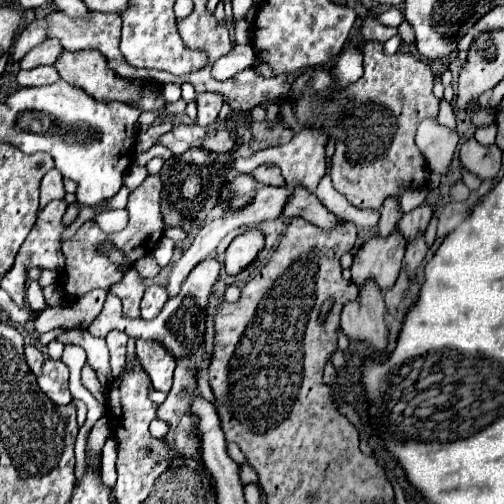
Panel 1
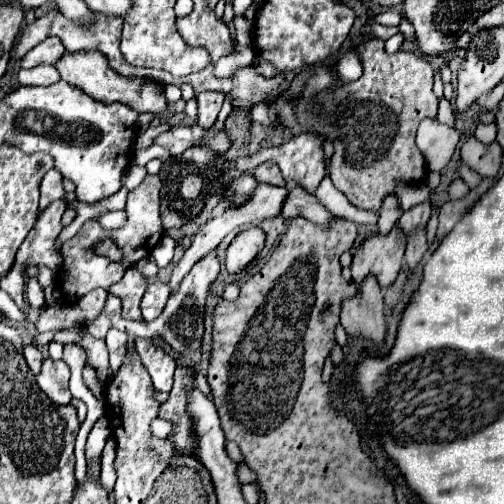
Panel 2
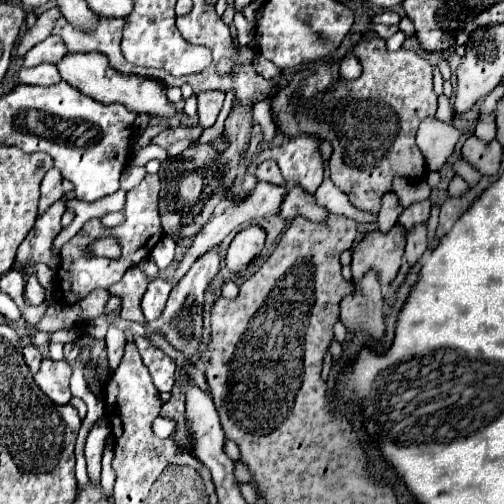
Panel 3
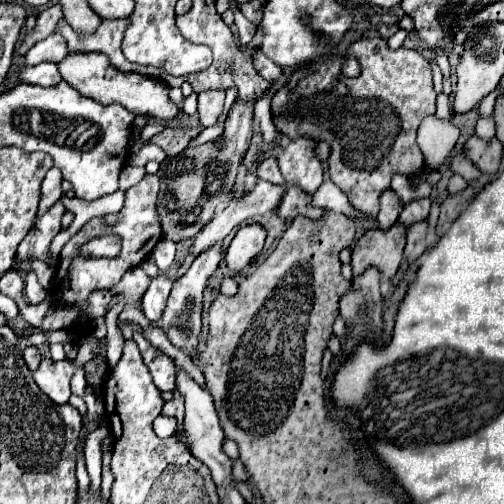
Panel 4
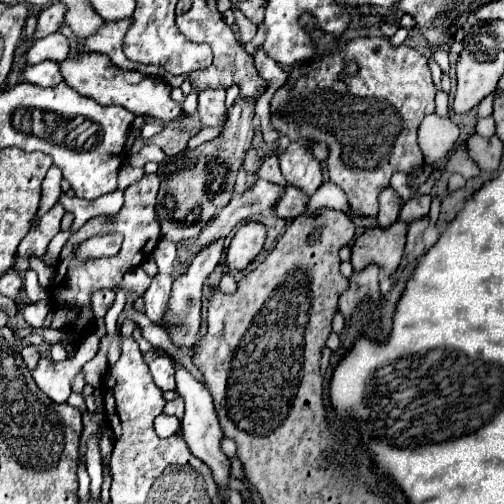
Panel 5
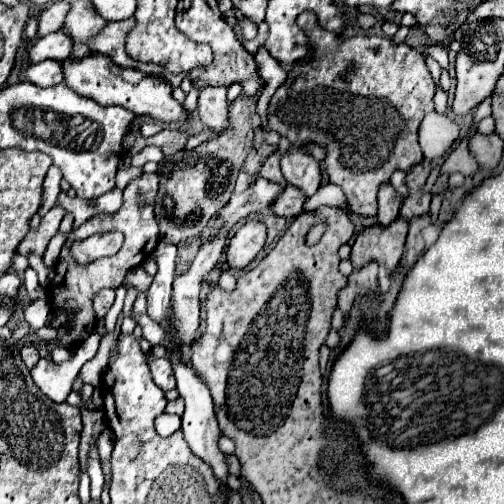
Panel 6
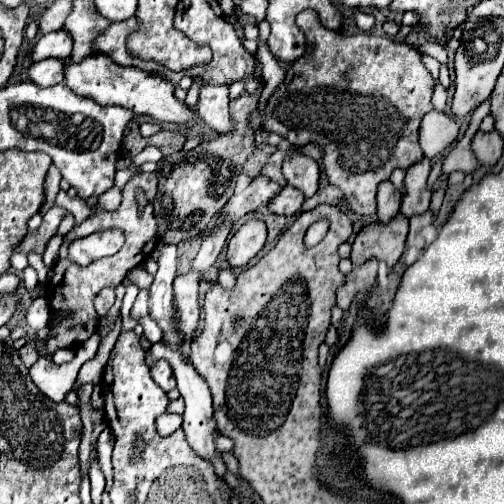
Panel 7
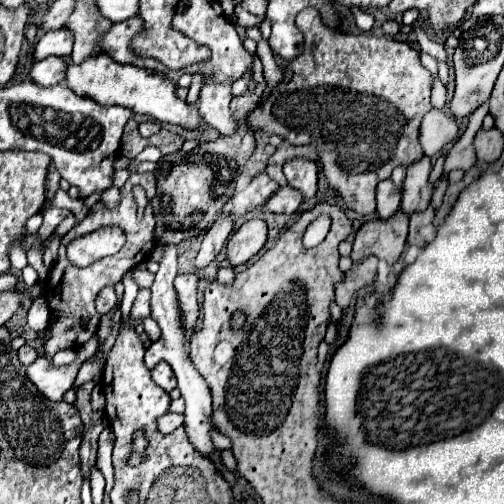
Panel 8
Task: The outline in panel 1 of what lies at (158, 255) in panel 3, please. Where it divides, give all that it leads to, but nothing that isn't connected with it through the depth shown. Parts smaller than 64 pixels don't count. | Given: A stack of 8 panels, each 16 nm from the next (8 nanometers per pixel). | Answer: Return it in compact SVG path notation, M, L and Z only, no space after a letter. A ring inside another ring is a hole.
M162 238L158 244L156 244L156 248L154 248L154 258L158 260L158 264L164 268L168 262L170 262L170 258L172 258L172 252L174 252L174 242L170 240L170 238Z

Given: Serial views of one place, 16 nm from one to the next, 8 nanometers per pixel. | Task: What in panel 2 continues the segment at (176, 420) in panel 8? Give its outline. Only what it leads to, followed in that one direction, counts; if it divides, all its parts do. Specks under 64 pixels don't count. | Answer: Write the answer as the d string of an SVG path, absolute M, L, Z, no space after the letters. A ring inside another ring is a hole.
M154 420L152 424L150 424L150 432L156 436L156 438L166 438L168 436L168 432L170 432L170 424L168 422L164 422L164 420Z

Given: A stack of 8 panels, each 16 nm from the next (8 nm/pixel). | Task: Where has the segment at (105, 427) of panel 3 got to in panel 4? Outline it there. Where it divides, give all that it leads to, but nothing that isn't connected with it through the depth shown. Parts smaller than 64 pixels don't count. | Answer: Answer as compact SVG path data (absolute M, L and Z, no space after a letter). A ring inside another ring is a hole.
M103 420L97 429L90 433L87 438L84 457L86 468L90 477L90 486L93 490L99 490L102 482L102 440L109 432L109 426L106 420Z

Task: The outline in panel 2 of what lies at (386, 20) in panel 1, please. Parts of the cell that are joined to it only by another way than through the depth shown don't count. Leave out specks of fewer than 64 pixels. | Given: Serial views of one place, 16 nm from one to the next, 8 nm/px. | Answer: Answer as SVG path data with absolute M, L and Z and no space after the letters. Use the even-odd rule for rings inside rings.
M390 8L390 10L382 12L382 14L378 14L376 20L378 20L380 24L386 24L386 26L398 26L398 24L402 22L402 14L400 14L396 8Z

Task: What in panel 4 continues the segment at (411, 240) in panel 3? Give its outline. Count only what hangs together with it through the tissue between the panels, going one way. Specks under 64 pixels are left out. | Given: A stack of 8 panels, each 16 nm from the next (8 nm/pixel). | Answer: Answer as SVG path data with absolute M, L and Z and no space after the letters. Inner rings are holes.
M418 222L408 230L408 242L406 242L406 260L414 262L426 252L426 228L428 222Z

